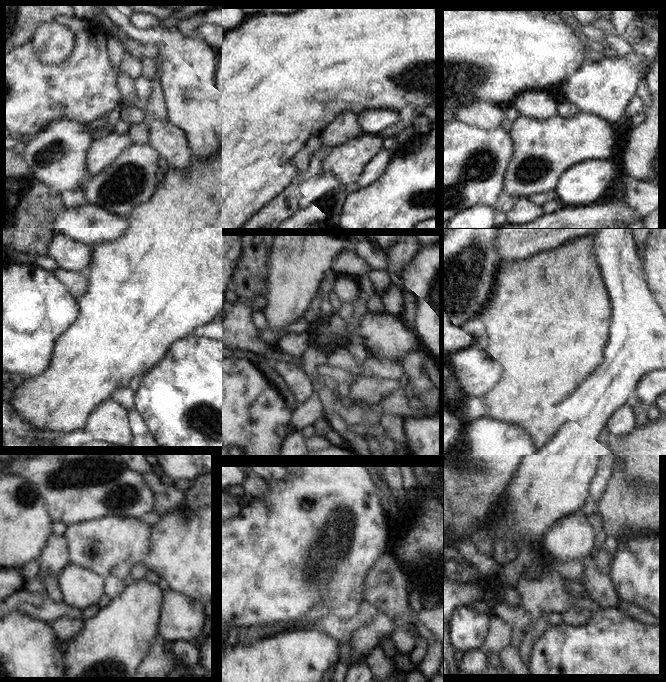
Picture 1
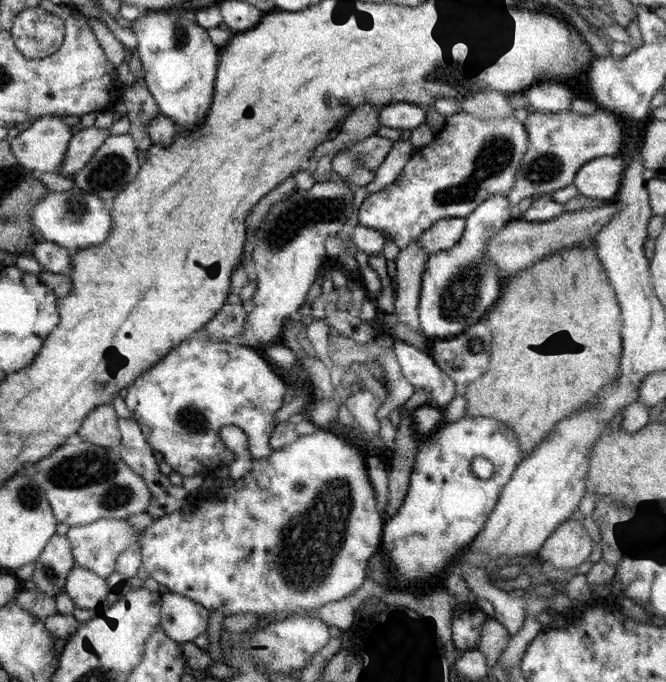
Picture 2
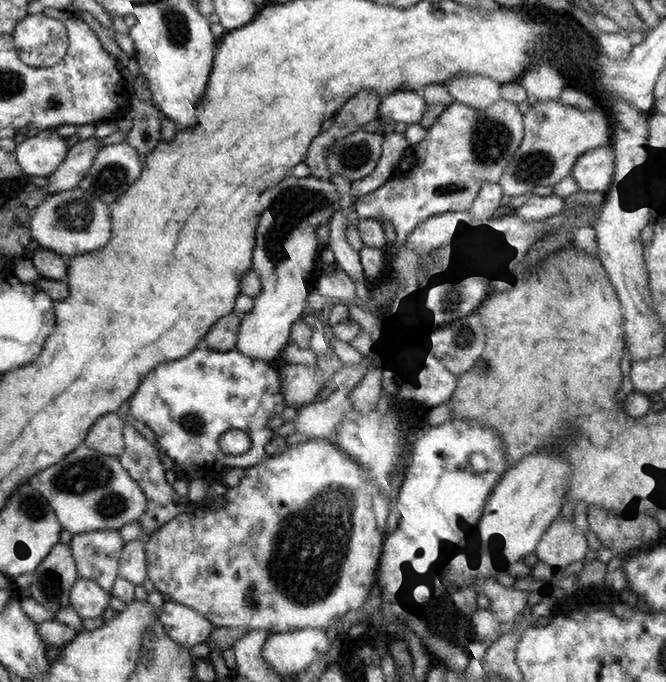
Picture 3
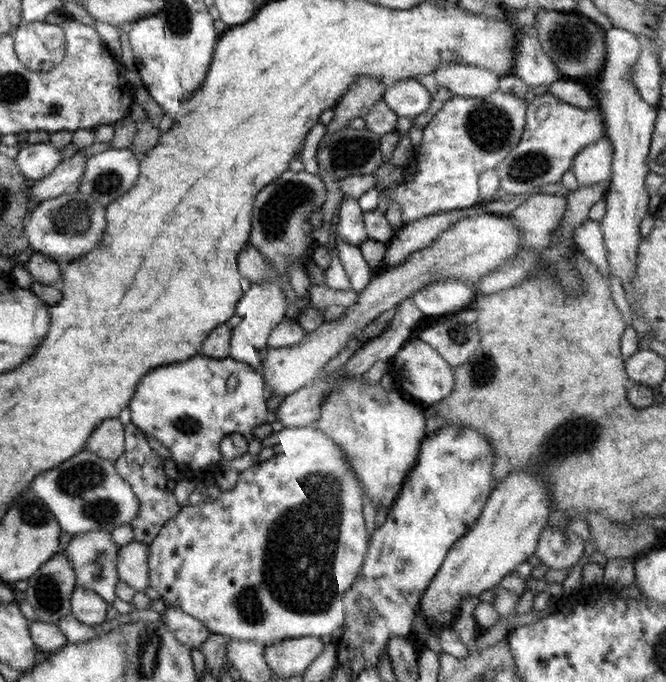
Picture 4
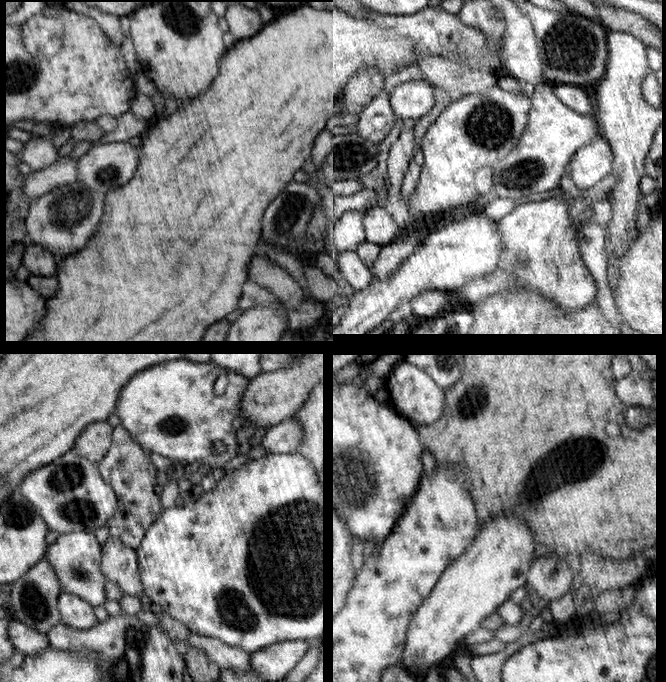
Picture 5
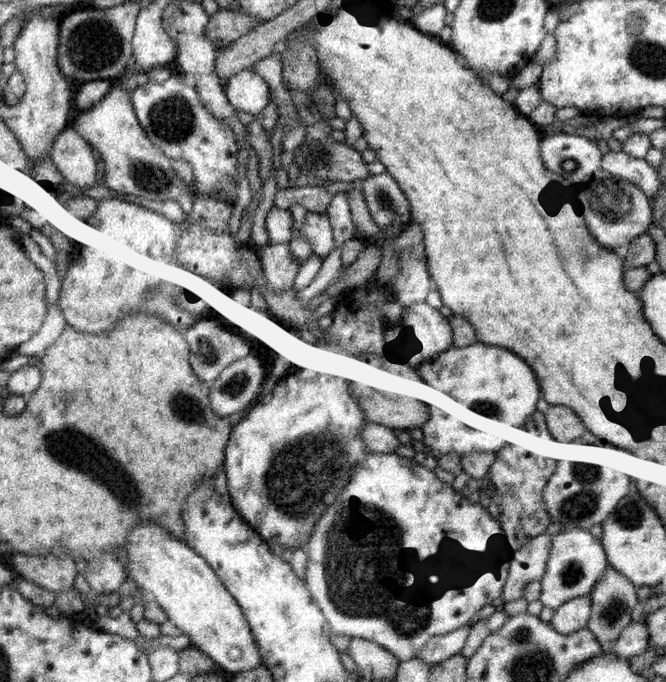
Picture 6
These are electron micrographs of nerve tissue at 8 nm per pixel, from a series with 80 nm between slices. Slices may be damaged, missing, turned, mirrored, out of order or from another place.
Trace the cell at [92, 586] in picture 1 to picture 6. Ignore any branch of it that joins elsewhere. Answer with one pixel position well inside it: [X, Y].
[573, 615]

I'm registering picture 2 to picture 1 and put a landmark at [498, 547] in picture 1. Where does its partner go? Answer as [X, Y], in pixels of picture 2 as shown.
[497, 549]

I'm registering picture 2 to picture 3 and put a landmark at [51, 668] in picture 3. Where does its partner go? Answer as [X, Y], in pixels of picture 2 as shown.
[48, 661]

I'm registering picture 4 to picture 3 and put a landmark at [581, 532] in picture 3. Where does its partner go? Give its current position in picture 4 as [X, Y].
[581, 528]

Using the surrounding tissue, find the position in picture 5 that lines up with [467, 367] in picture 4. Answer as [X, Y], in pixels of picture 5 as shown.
[460, 391]

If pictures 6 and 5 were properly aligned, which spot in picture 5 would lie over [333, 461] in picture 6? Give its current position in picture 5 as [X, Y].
[318, 463]

